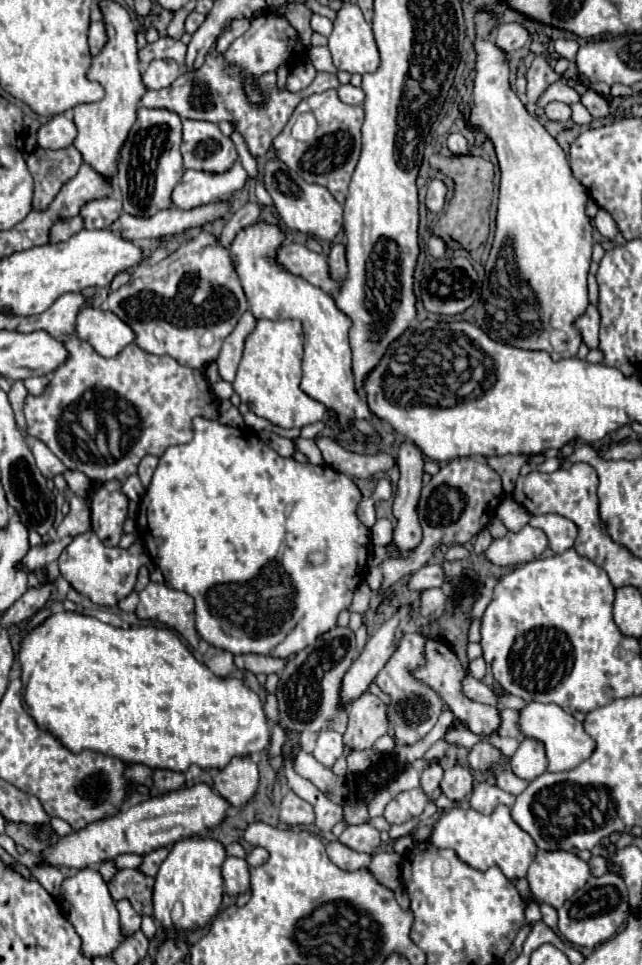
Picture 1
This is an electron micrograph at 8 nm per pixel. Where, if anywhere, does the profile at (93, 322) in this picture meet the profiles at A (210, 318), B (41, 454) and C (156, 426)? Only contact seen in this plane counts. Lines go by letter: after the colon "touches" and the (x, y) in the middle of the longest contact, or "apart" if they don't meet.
A: touches (121, 320)
B: apart
C: touches (97, 351)

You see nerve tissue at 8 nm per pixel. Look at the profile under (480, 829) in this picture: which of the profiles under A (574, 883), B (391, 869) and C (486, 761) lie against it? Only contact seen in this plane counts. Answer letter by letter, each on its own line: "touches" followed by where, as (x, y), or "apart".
A: touches (530, 864)
B: apart
C: apart

